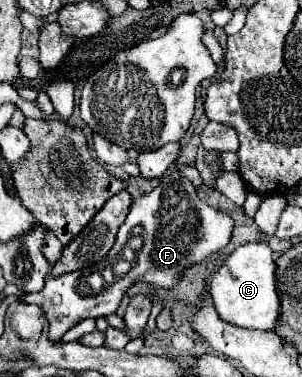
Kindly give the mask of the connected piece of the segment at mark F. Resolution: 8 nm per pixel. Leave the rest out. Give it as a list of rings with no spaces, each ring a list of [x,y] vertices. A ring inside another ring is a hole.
[[[173,171],[173,175],[163,179],[149,195],[143,195],[133,201],[133,205],[127,213],[127,219],[117,233],[117,241],[105,259],[101,259],[99,263],[95,263],[87,269],[75,271],[75,273],[65,273],[63,277],[49,275],[43,291],[25,293],[25,295],[21,295],[21,301],[35,303],[45,311],[45,317],[49,321],[49,337],[51,337],[51,341],[59,341],[65,335],[65,331],[75,327],[79,321],[83,321],[87,317],[97,319],[97,317],[105,317],[105,315],[115,313],[121,299],[125,297],[129,287],[133,287],[135,283],[149,283],[149,285],[163,287],[163,289],[177,287],[185,269],[203,263],[209,255],[221,251],[229,243],[231,233],[233,233],[233,225],[235,223],[227,213],[213,209],[197,193],[197,189],[193,187],[193,183],[189,179],[181,177],[179,171]]]

